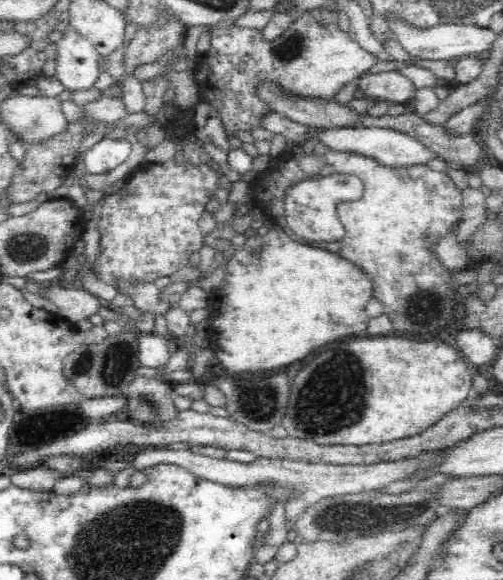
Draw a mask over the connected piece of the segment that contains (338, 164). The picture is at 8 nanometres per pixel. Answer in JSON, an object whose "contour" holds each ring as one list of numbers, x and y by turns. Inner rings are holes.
{"contour":[[311,137,304,143,295,143,291,149,284,149,277,163,282,163,280,171,260,171,258,179,252,181,250,204,256,215,282,229,292,241,326,249,363,269,373,283,373,297,382,302,383,313,392,320,393,331,398,331,400,335,437,337,440,329,452,325,454,303,461,299,454,292,457,286,450,284,450,275,454,270,442,266,431,253,446,233,459,226,464,211,461,190,447,173,436,172,427,163,388,167,361,153,336,151,317,137],[310,153,323,155,326,165,319,173,309,176,300,169,297,161],[330,175,356,176,364,185,360,199,341,202,337,206,337,215,346,229,346,237,337,242,302,240,286,224,285,191,297,182,316,181]]}

